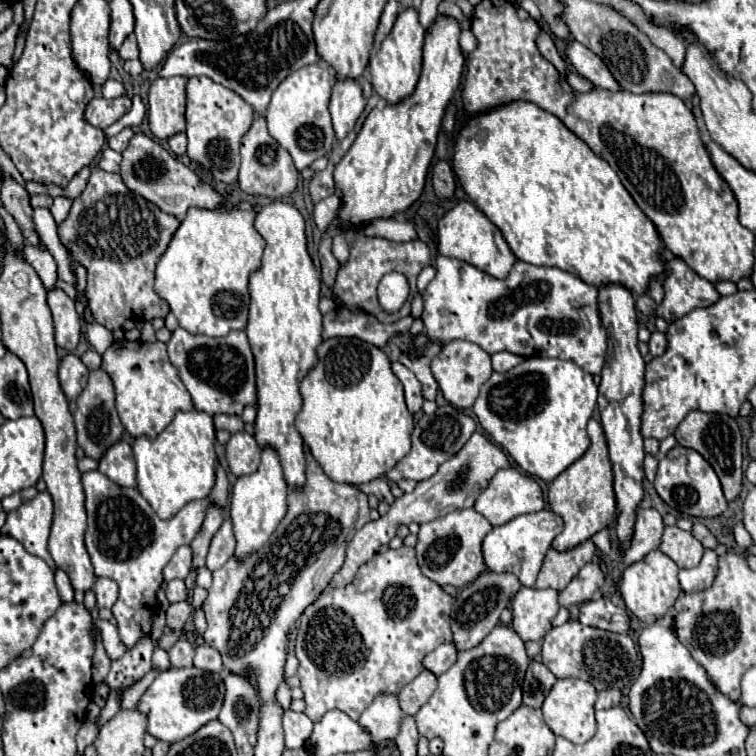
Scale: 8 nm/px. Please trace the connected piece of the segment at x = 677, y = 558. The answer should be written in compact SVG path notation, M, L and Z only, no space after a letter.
M665 526L663 542L659 546L661 552L665 552L679 568L693 568L703 558L703 544L691 534L677 526Z

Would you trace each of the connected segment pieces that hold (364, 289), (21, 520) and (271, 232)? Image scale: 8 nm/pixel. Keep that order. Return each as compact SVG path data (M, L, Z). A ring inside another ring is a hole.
M361 234L351 240L351 256L349 256L349 262L339 268L339 274L337 274L337 280L333 286L333 294L339 296L347 308L369 312L369 314L377 316L381 322L391 324L391 322L397 322L399 318L411 314L411 298L417 294L417 286L415 286L417 276L429 264L431 264L431 252L429 252L429 246L421 240L411 240L411 242L399 244L399 242L391 242L387 238L369 238L369 236ZM389 272L405 274L405 278L409 280L409 286L411 286L409 300L397 312L385 312L377 298L377 284Z
M39 492L33 500L27 500L17 510L7 514L7 522L1 528L1 532L11 534L15 540L23 544L23 548L29 554L43 558L55 570L53 558L49 556L47 550L51 522L53 522L53 500L49 492Z
M271 202L261 208L255 218L255 228L267 242L263 254L263 266L251 274L249 278L249 322L247 322L247 336L255 356L255 372L257 372L257 418L255 418L255 440L263 448L273 448L279 454L285 482L291 488L301 488L305 484L305 452L303 440L295 430L295 418L301 412L303 396L299 392L301 380L309 374L311 368L317 364L317 346L323 342L321 338L321 312L319 312L319 294L321 294L321 276L313 266L313 260L307 254L307 240L305 240L305 222L299 210L287 202Z

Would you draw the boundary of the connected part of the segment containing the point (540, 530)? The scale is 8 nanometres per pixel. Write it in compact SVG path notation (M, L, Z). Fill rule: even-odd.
M539 510L533 514L523 514L509 520L503 526L495 526L483 540L483 558L489 572L511 572L519 578L523 586L533 586L537 572L543 564L545 552L549 550L555 536L563 530L563 520L551 510Z

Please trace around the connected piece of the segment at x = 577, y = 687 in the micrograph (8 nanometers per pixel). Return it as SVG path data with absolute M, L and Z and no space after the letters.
M579 678L557 680L543 702L545 722L553 730L555 736L563 736L575 744L583 744L585 740L593 738L593 732L597 732L597 724L595 724L595 716L593 716L595 700L597 700L597 692L589 682L579 680Z

